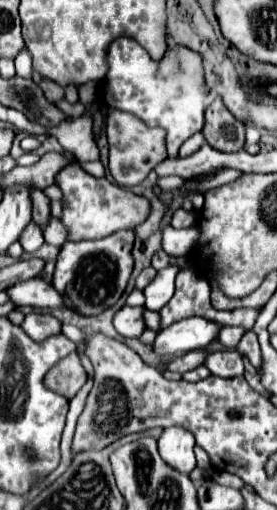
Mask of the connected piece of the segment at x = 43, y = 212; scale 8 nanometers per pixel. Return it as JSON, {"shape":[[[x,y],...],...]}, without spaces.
{"shape":[[[33,189],[31,191],[31,201],[33,201],[33,221],[43,227],[49,219],[49,199],[45,197],[43,191]]]}

